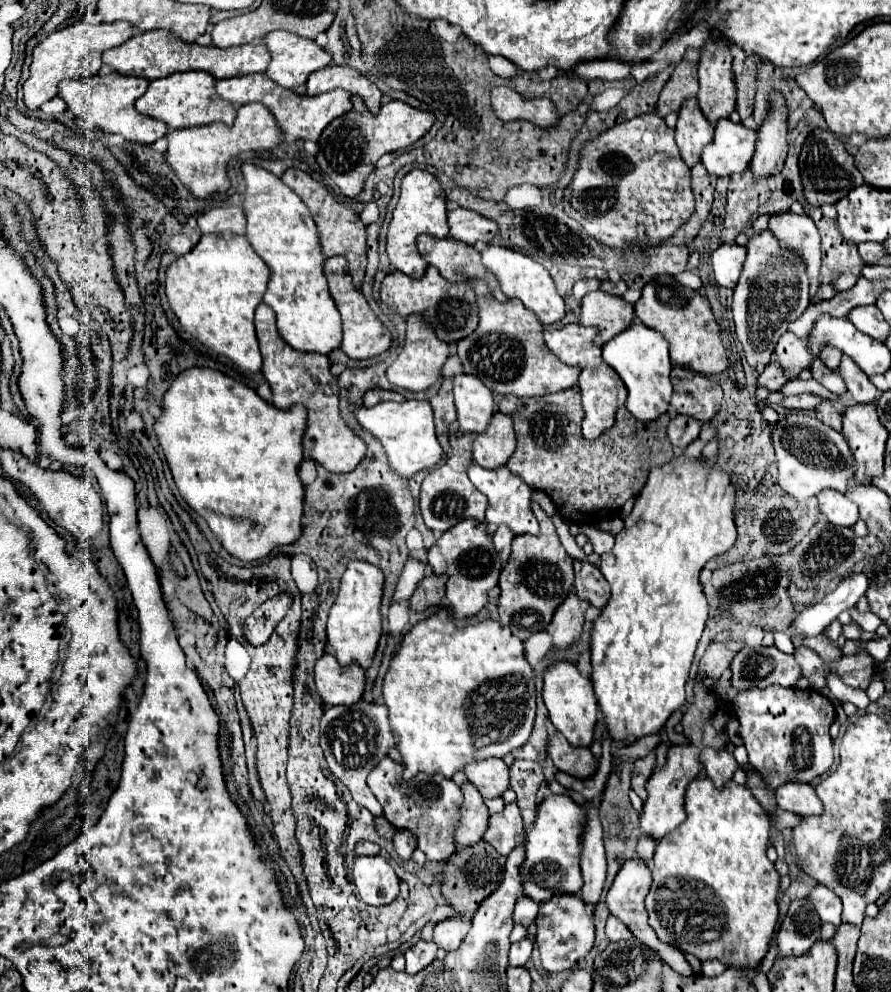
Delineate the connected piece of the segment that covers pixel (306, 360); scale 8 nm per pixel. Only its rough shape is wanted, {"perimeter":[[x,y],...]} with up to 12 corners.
{"perimeter":[[256,308],[272,404],[302,404],[304,458],[350,472],[366,444],[338,414],[328,356],[290,348]]}

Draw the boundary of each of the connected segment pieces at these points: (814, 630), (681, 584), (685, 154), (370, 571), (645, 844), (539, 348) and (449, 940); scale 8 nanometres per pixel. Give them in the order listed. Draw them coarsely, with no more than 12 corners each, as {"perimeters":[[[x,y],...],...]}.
{"perimeters":[[[852,574],[790,624],[802,638],[822,634],[856,606],[870,582]],[[722,468],[650,470],[592,626],[602,724],[660,732],[736,542]],[[696,98],[678,112],[676,144],[688,168],[700,162],[714,128]],[[350,562],[326,634],[342,668],[372,664],[382,570]],[[646,838],[638,840],[638,856],[646,864],[652,862],[656,842]],[[474,280],[478,328],[456,344],[464,374],[498,396],[576,386],[520,300]],[[448,918],[434,926],[434,942],[446,952],[462,944],[468,922]]]}

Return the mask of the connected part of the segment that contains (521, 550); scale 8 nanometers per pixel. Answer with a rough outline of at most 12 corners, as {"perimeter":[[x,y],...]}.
{"perimeter":[[552,518],[536,538],[514,538],[498,622],[546,630],[574,586]]}

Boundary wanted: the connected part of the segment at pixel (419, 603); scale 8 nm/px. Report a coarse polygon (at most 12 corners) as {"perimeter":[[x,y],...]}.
{"perimeter":[[428,574],[418,582],[410,608],[422,612],[444,598],[446,576]]}

